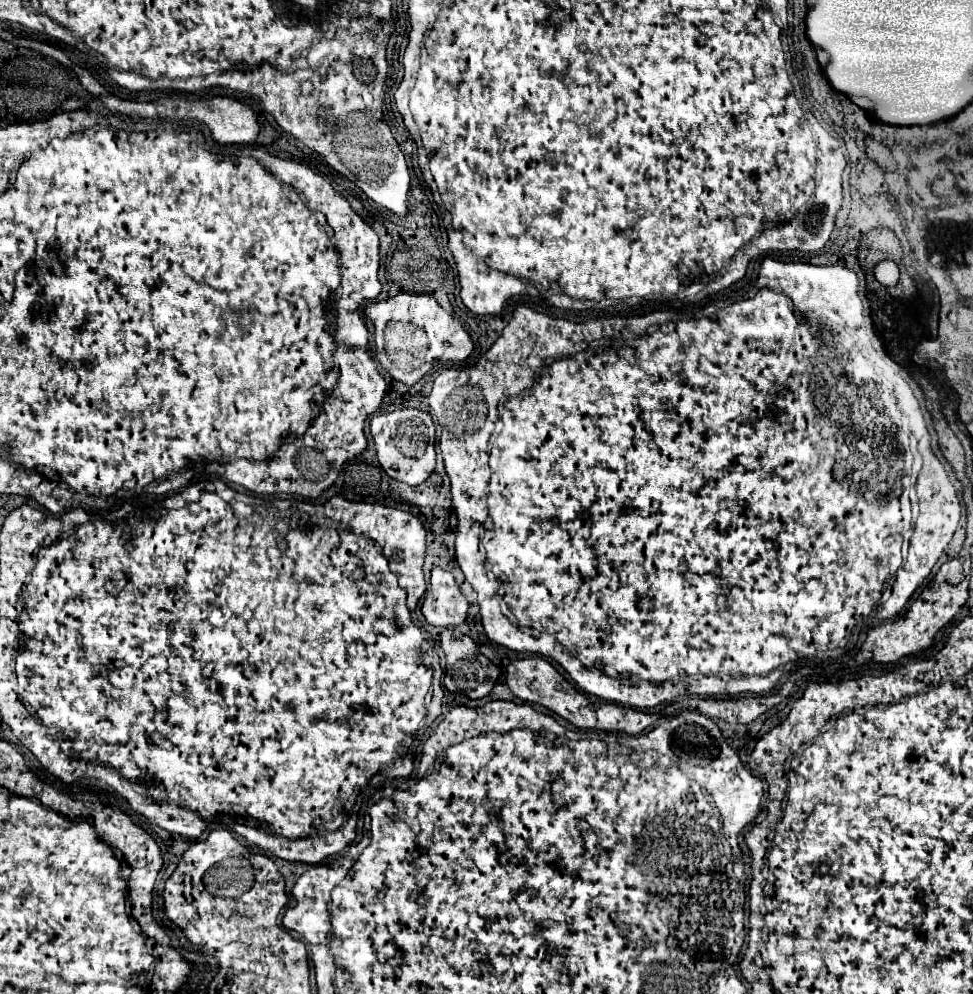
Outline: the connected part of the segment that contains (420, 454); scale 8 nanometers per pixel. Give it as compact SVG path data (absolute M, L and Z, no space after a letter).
M403 408L371 418L371 436L377 448L377 462L393 480L421 486L435 470L435 424L429 414Z

